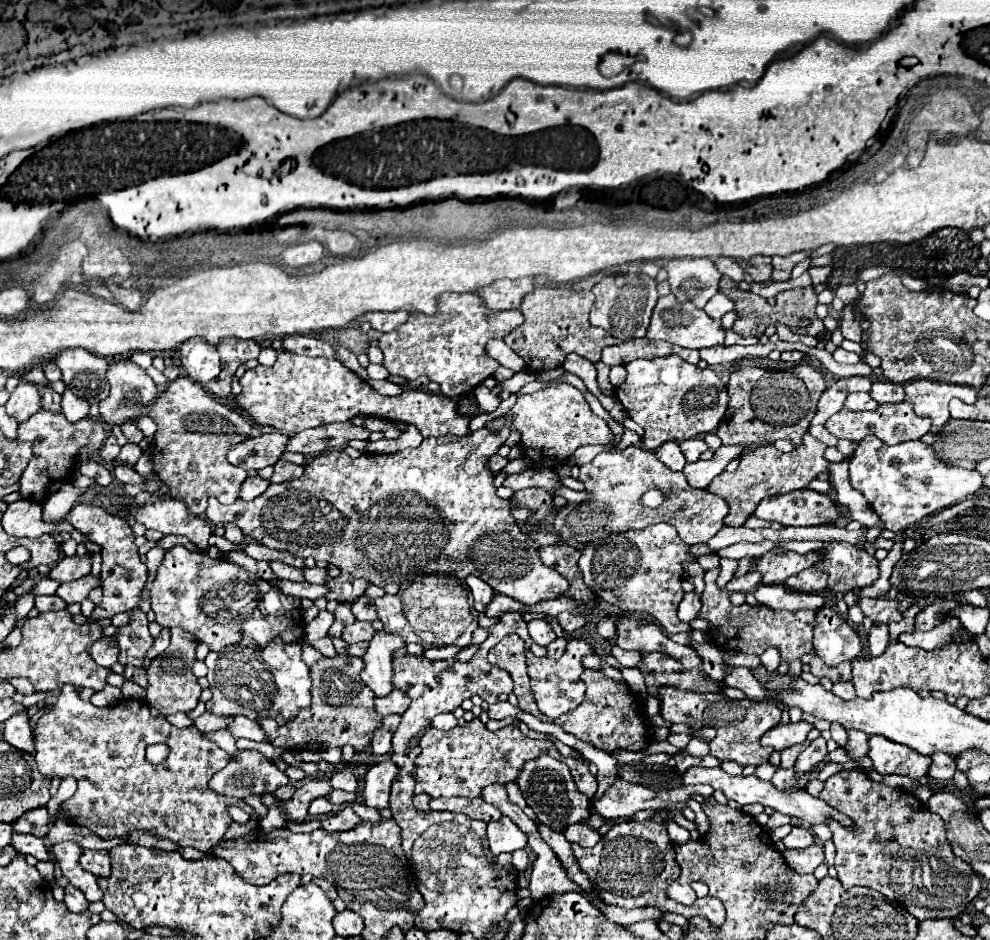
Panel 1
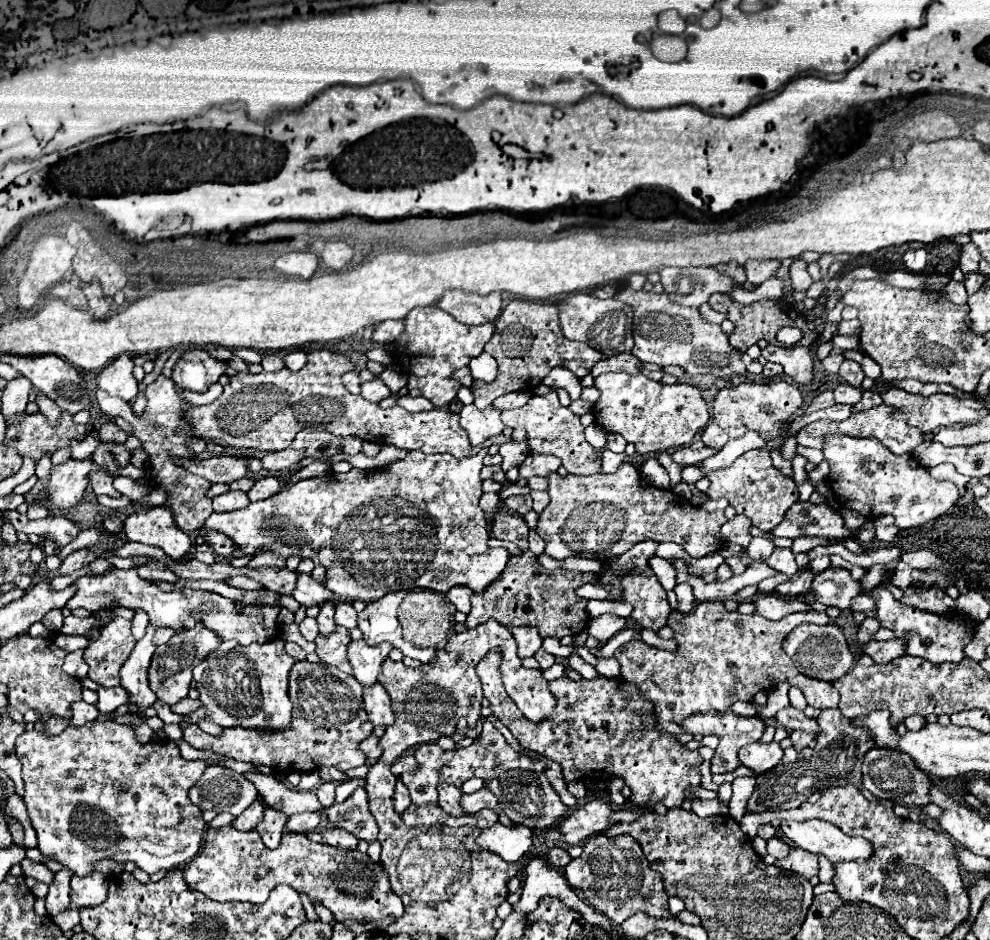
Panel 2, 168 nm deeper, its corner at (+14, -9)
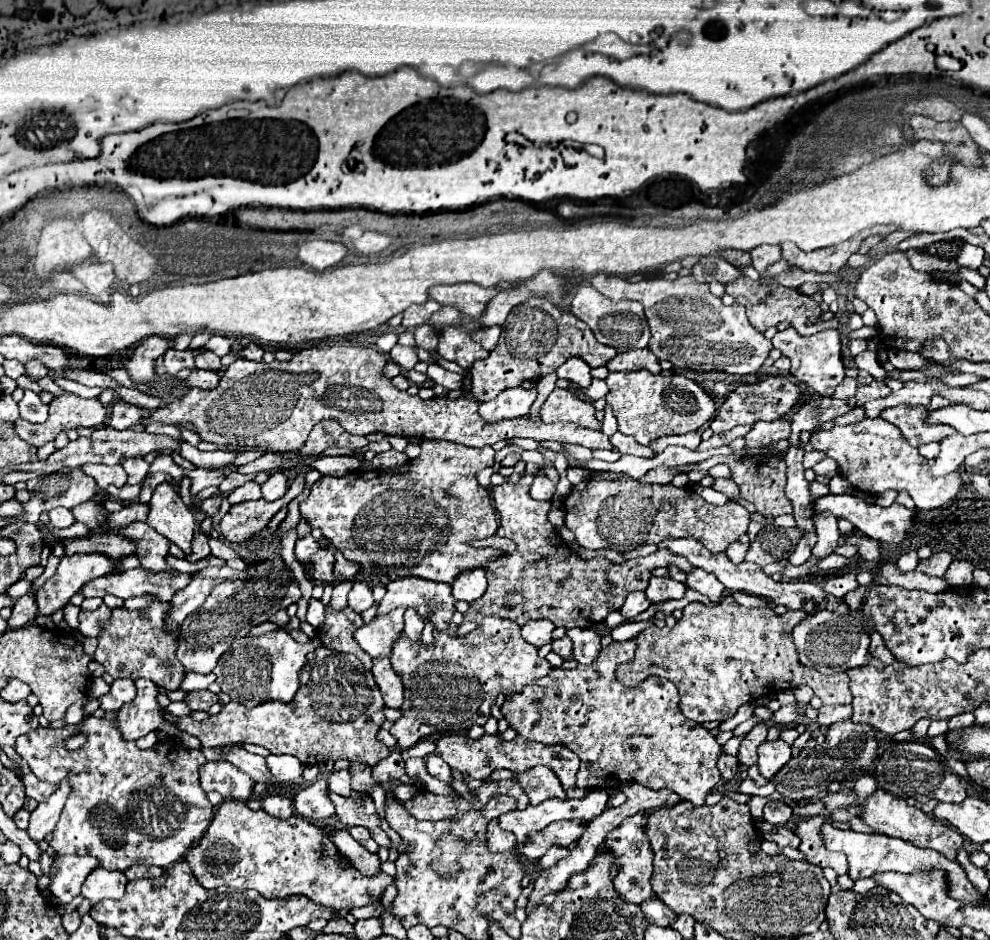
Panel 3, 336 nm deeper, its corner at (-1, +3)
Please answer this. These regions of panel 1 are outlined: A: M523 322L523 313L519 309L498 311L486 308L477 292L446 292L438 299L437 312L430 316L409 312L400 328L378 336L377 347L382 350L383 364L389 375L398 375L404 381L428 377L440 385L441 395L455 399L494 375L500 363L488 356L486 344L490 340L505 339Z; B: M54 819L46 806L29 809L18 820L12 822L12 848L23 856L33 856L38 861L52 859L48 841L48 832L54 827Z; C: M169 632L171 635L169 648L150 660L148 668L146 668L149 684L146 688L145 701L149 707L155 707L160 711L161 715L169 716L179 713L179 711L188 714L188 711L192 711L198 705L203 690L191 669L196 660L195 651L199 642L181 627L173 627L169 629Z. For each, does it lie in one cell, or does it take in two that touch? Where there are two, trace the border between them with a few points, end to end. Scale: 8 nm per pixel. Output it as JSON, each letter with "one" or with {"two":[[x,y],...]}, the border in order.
{"A":"one","B":{"two":[[13,832],[34,834],[45,839]]},"C":"one"}

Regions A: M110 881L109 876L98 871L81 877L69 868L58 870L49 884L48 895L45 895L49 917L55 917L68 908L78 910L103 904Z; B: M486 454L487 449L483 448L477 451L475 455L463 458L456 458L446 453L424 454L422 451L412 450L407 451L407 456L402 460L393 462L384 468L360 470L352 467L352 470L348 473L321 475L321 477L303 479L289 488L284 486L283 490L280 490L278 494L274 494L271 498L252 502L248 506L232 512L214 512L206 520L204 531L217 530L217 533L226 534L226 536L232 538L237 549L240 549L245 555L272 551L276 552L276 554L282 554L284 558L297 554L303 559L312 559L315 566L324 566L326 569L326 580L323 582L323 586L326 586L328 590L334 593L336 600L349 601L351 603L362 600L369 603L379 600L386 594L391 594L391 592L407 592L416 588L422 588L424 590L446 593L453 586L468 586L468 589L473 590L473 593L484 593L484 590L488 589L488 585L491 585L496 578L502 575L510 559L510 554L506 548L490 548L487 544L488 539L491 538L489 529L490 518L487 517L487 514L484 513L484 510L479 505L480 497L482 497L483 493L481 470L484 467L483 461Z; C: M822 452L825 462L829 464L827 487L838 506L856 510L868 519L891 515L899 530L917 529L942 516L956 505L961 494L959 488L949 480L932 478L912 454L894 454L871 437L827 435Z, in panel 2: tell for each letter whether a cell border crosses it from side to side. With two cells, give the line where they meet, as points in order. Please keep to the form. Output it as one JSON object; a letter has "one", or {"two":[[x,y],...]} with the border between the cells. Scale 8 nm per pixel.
{"A":{"two":[[74,874],[69,881],[69,907]]},"B":"one","C":"one"}

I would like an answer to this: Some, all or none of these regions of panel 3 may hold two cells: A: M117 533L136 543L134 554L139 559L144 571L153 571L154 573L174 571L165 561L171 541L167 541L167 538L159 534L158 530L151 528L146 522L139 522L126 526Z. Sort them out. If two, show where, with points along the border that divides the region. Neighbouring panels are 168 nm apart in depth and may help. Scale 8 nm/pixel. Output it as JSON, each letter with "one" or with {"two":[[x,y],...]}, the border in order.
{"A":"one"}

